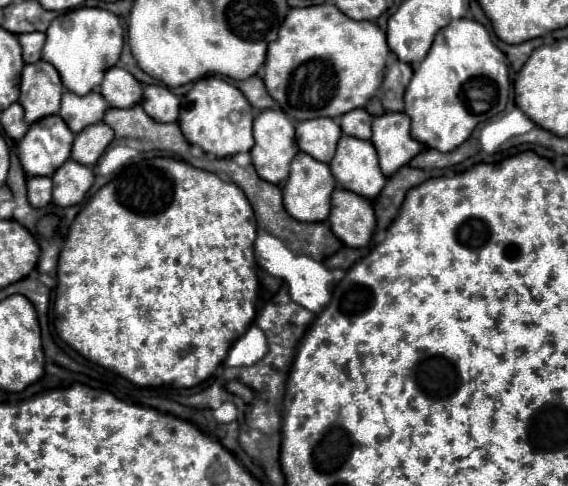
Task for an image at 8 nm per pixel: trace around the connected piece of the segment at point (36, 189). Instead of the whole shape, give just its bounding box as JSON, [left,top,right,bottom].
[27,176,53,208]

